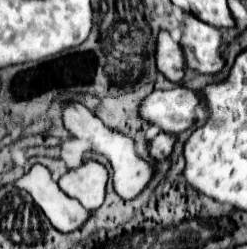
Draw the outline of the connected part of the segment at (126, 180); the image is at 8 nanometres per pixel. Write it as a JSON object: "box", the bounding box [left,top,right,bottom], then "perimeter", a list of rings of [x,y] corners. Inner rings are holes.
{"box":[62,101,154,201],"perimeter":[[[68,101],[62,105],[62,121],[64,121],[64,127],[70,131],[70,135],[90,141],[98,153],[108,157],[108,161],[112,163],[112,169],[114,169],[114,189],[122,199],[126,199],[126,201],[134,199],[148,185],[148,181],[152,179],[152,173],[154,173],[154,163],[150,159],[140,159],[136,155],[134,141],[128,135],[108,129],[90,109],[86,109],[78,101]]]}

